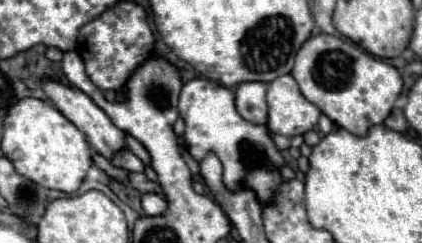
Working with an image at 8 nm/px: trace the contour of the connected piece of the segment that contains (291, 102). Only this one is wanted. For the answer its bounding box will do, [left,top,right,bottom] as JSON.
[268,75,320,137]

